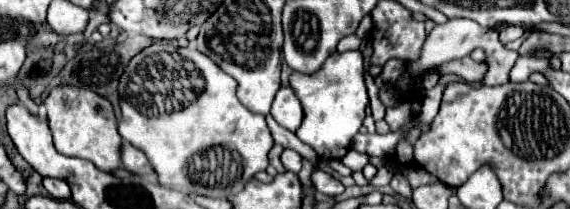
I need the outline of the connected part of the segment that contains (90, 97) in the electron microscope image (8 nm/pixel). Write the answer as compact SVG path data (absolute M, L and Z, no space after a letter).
M59 85L45 97L47 123L51 127L55 149L67 157L79 157L95 163L103 171L119 167L121 137L117 133L117 119L111 103L87 87Z

